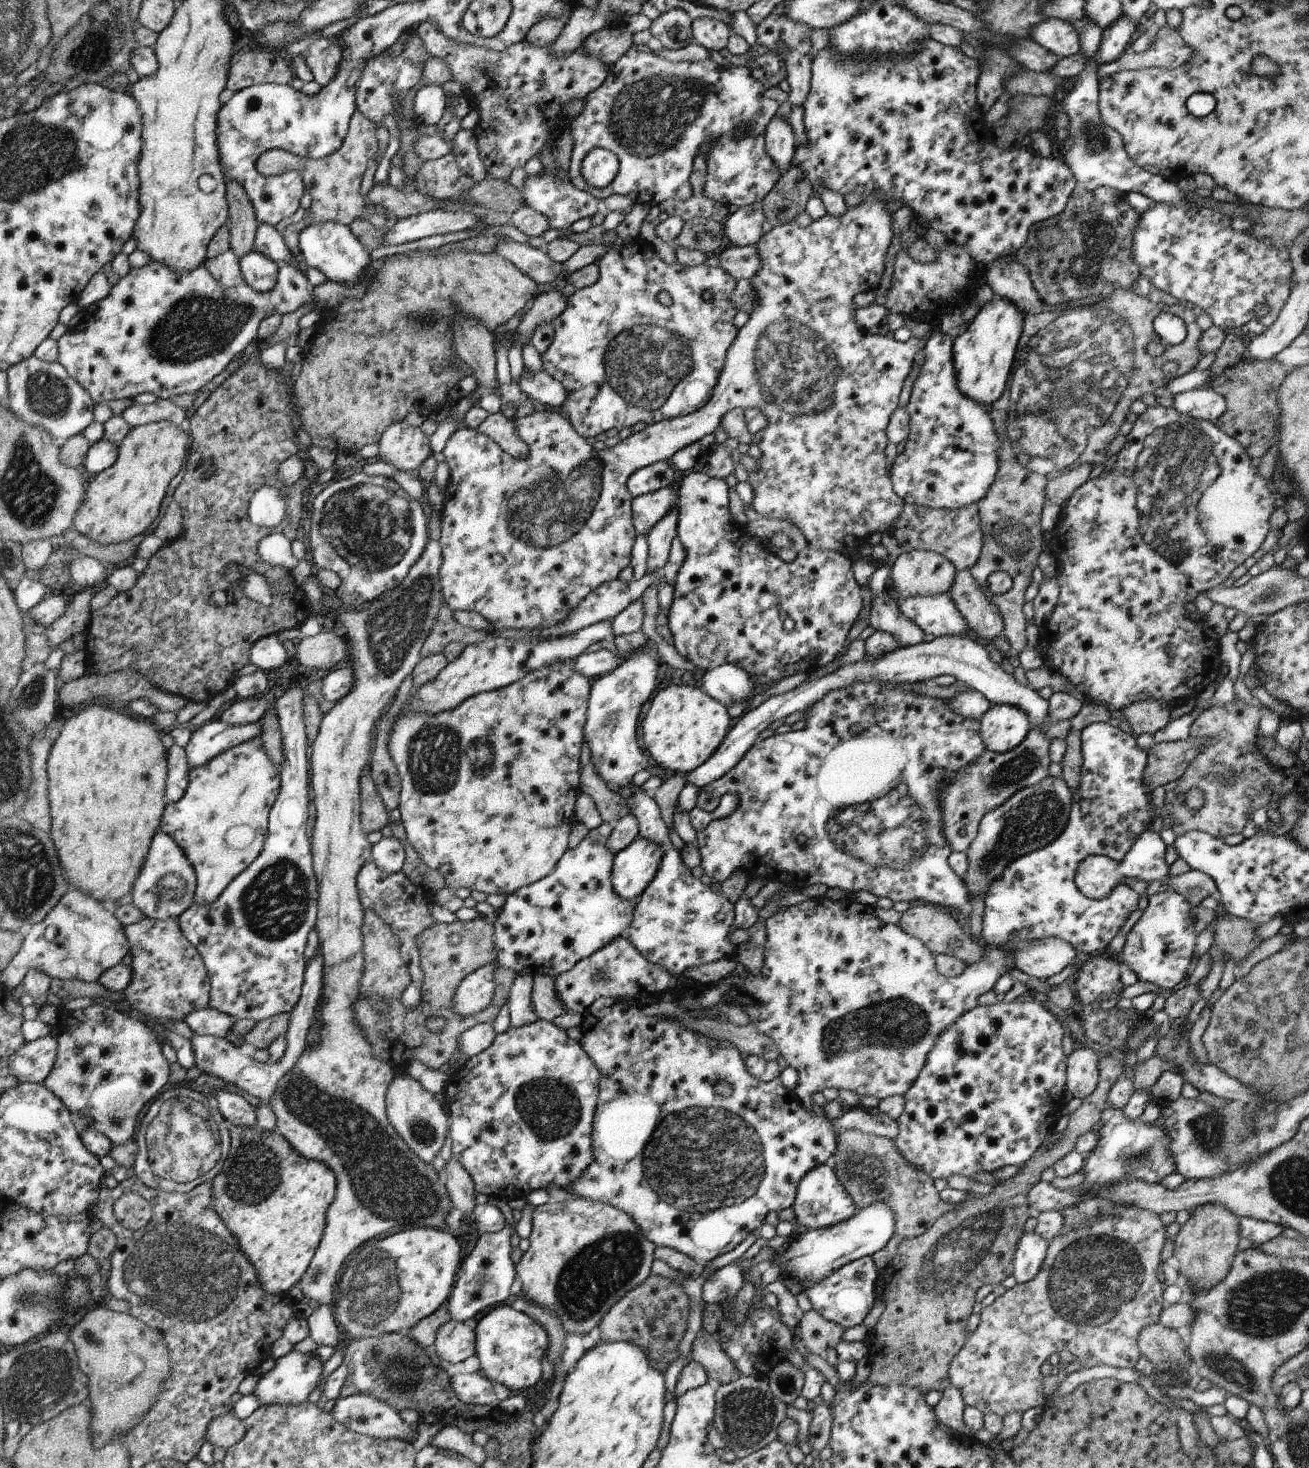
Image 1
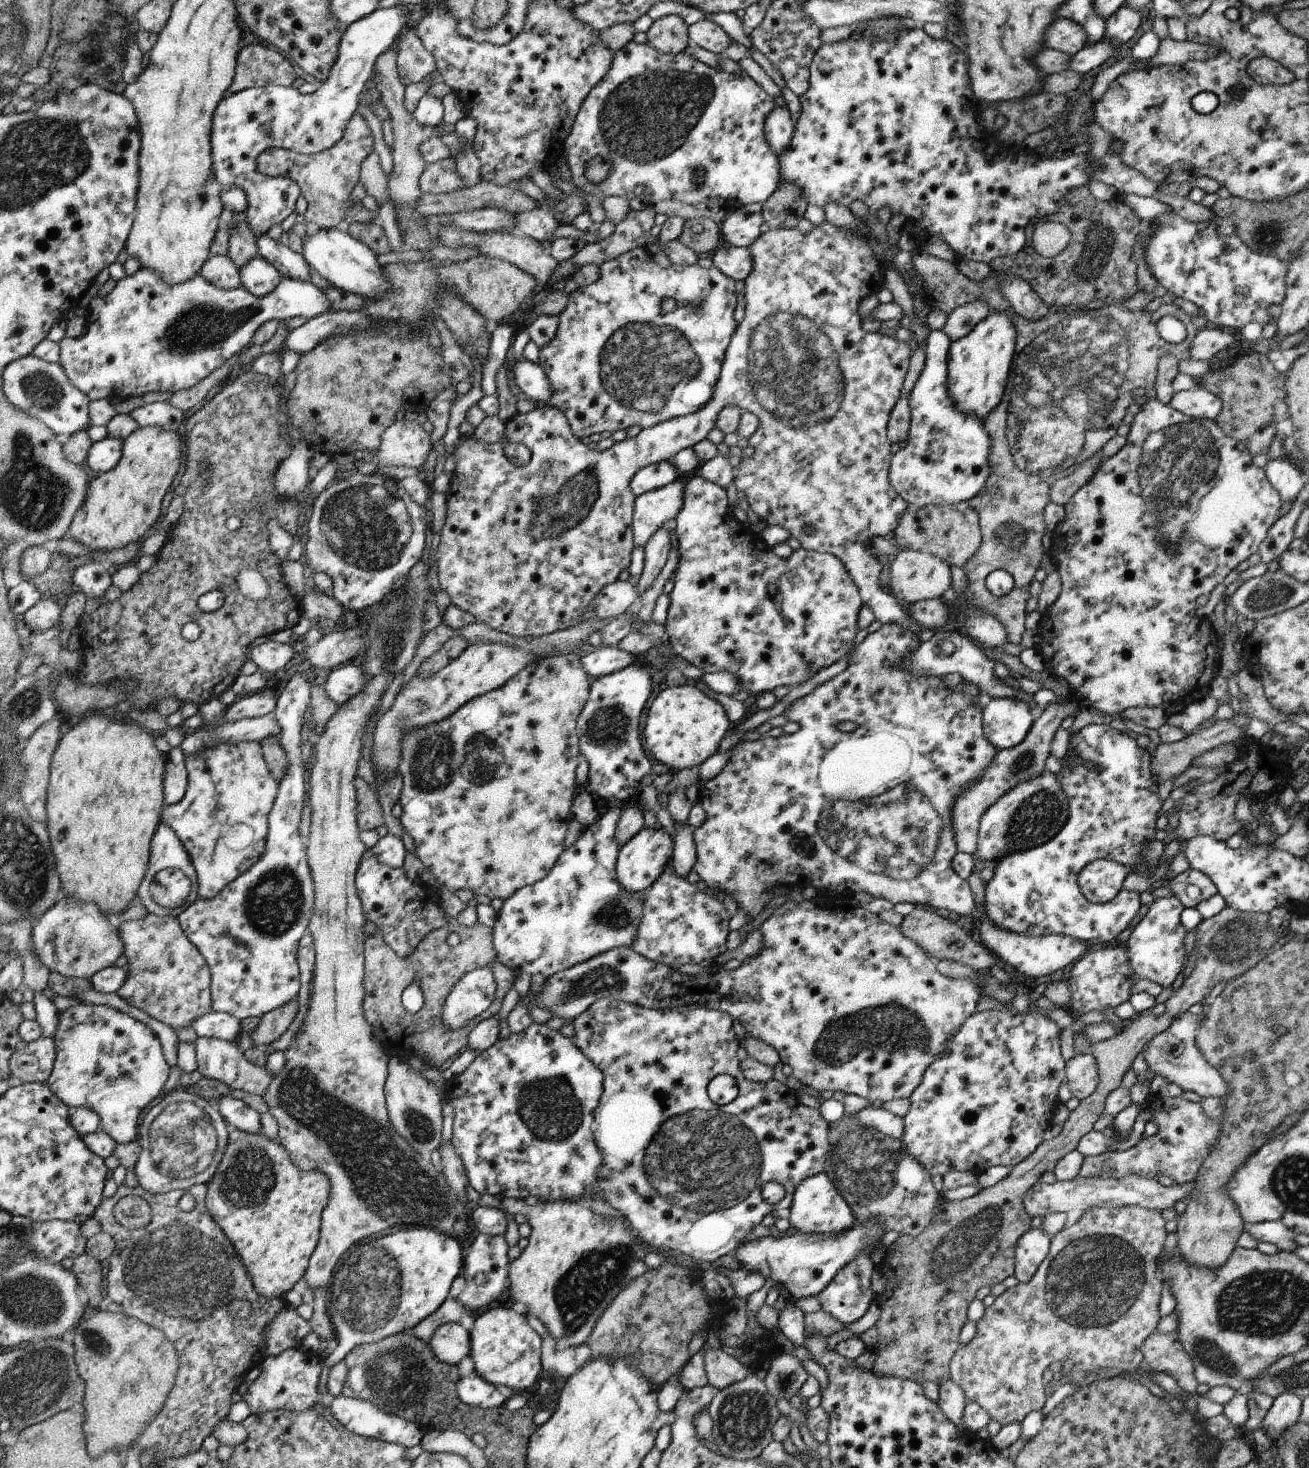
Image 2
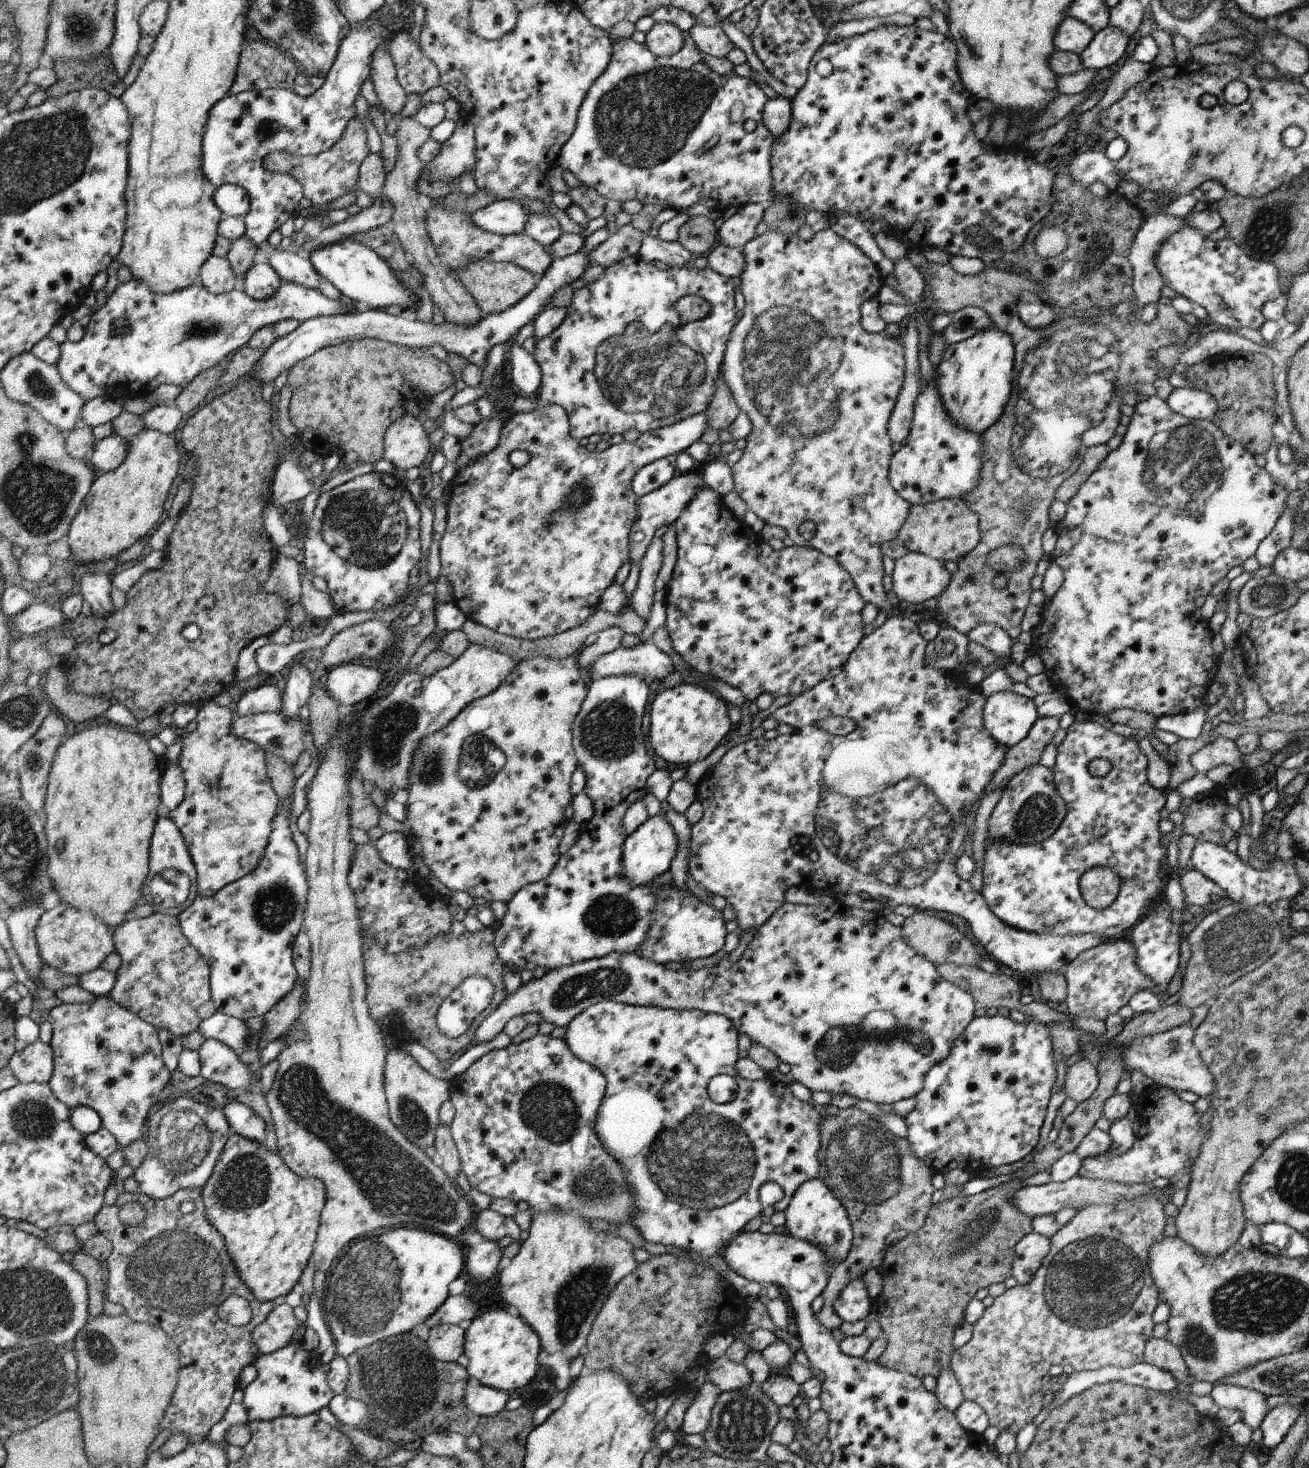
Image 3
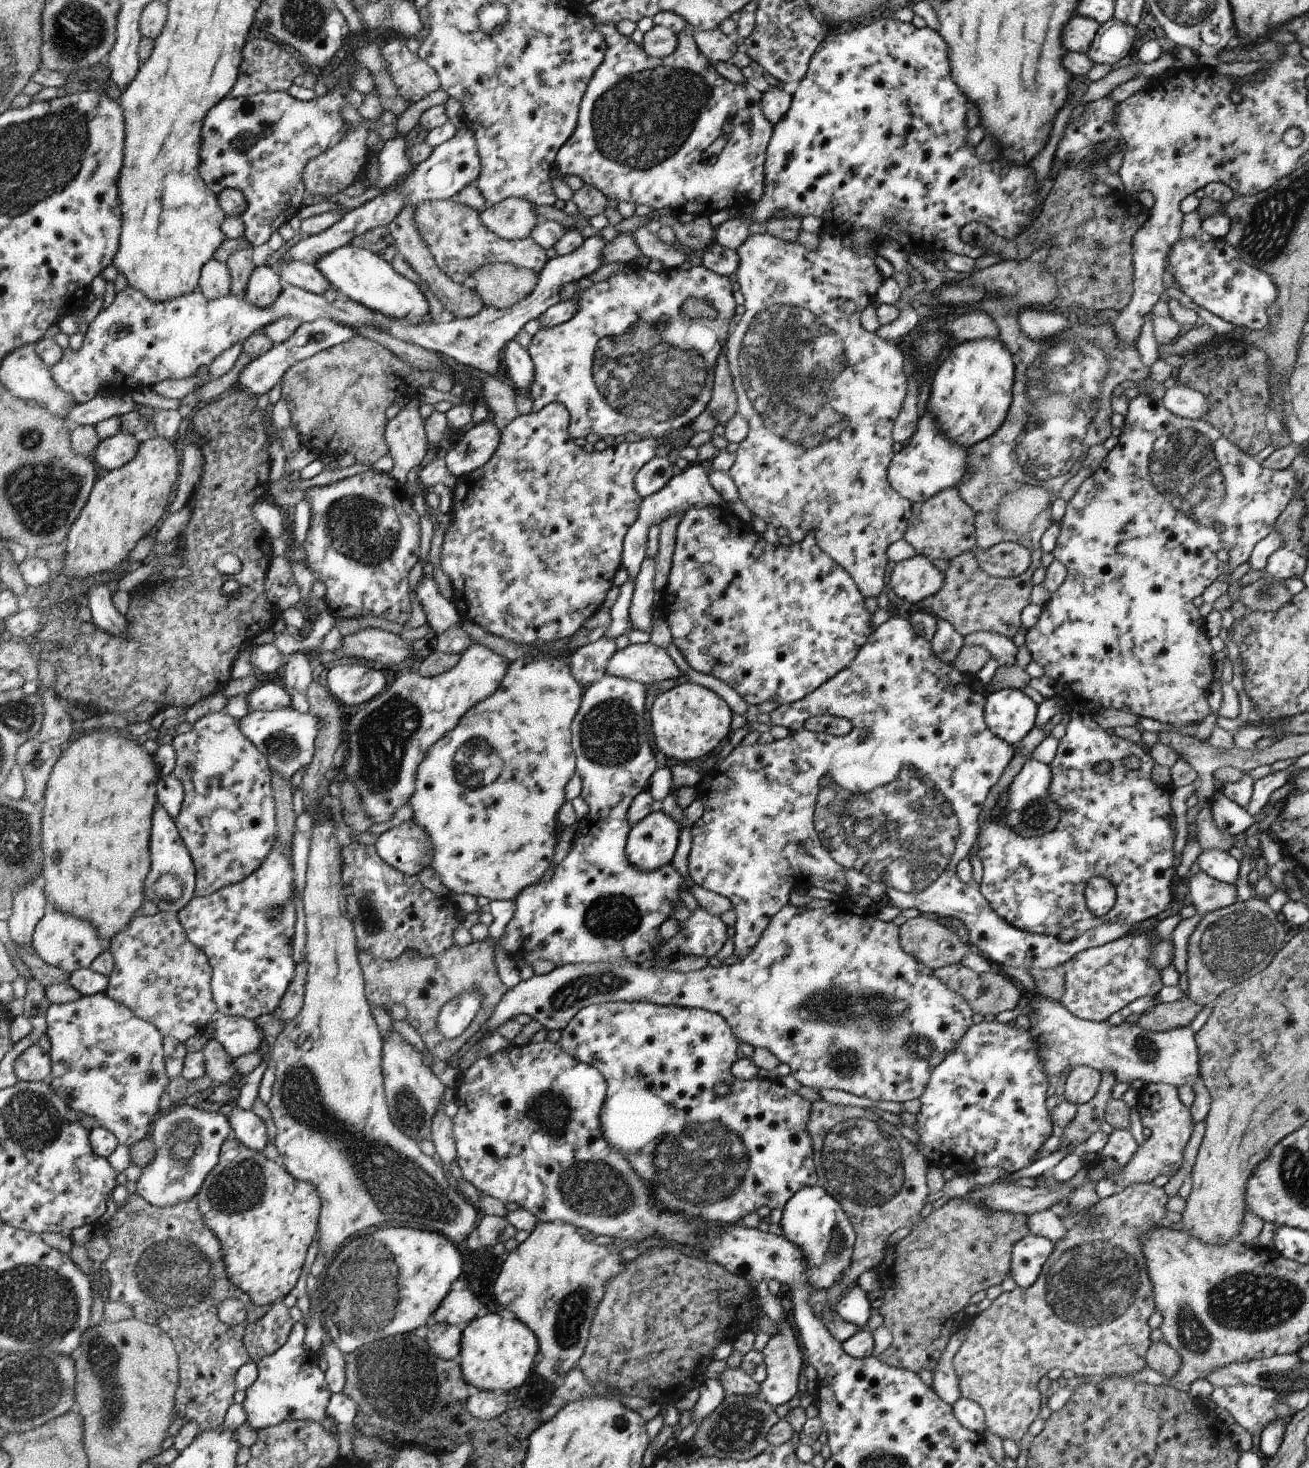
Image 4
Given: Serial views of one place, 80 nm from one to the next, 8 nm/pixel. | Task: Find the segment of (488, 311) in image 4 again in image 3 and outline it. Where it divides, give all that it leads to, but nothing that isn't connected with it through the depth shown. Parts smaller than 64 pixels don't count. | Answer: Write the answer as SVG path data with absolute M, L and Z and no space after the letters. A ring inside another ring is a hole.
M606 226L595 231L585 239L585 245L574 254L564 258L553 258L552 265L546 269L544 275L539 276L537 286L532 293L522 298L516 305L499 313L486 315L473 325L455 325L445 321L437 325L432 321L423 322L415 319L412 314L398 313L384 309L362 308L360 312L346 313L345 315L321 316L301 322L300 326L273 342L263 352L259 361L253 365L253 378L260 381L263 386L276 380L284 370L290 370L299 360L312 356L315 352L323 348L331 347L346 341L359 341L366 337L388 341L397 345L404 345L410 348L432 348L434 344L443 346L444 350L454 352L462 358L466 358L469 363L484 369L486 366L486 356L496 344L504 344L518 334L522 326L533 320L550 306L553 296L557 290L569 285L574 280L583 276L583 272L591 265L589 257L591 253L600 246L610 235Z

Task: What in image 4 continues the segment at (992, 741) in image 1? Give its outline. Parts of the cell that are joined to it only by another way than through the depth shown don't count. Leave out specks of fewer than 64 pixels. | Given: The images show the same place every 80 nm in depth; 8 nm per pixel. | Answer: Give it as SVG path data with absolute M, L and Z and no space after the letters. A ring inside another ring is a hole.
M1000 689L987 695L985 721L996 736L1013 745L1035 727L1038 707L1022 689Z

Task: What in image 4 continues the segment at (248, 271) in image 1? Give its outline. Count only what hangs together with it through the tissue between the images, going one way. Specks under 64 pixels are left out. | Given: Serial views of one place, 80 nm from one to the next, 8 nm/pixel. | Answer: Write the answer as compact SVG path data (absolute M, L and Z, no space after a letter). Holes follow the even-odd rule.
M262 265L252 271L244 299L254 306L266 308L273 305L281 294L278 274Z

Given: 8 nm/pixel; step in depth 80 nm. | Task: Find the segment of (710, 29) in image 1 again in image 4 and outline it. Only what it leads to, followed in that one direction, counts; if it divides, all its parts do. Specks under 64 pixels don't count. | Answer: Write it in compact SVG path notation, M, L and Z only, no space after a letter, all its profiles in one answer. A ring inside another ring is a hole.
M719 28L709 31L694 30L693 37L710 64L730 62L739 48L734 36L722 33Z

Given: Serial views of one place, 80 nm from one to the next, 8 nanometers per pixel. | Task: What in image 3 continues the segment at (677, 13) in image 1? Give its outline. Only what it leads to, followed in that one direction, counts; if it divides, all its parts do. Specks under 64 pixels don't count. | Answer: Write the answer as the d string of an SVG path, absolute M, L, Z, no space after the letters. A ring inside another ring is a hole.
M654 23L645 34L645 45L658 57L680 53L687 40L687 34L674 23Z

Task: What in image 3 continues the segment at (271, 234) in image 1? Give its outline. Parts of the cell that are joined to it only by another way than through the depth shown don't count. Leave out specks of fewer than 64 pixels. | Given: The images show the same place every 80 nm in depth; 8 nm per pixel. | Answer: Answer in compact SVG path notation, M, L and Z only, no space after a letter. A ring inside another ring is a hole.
M272 247L269 264L277 269L283 281L298 283L309 289L318 289L320 275L307 256L301 253L278 251L276 247Z

